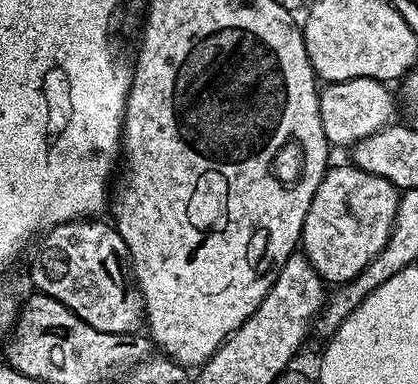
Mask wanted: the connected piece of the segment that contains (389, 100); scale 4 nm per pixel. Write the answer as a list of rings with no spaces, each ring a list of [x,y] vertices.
[[[353,78],[352,80],[340,80],[338,82],[331,82],[326,85],[327,89],[322,89],[319,92],[319,109],[321,110],[321,126],[325,130],[325,138],[327,139],[328,145],[335,146],[335,144],[340,144],[344,150],[350,149],[357,142],[361,142],[365,138],[369,138],[373,134],[377,134],[381,129],[387,127],[388,124],[392,123],[393,117],[391,116],[395,112],[395,98],[397,102],[397,96],[390,92],[388,85],[381,80],[370,80],[369,78]]]

